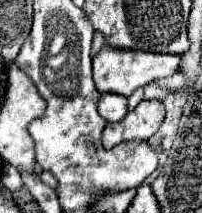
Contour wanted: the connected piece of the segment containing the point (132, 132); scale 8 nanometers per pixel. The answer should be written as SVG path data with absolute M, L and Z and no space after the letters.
M159 99L143 101L135 111L129 111L123 121L107 123L103 131L103 147L111 149L123 141L149 139L165 119L165 105Z

